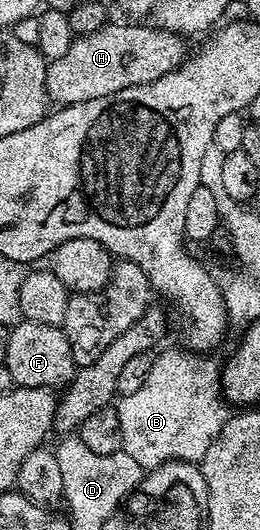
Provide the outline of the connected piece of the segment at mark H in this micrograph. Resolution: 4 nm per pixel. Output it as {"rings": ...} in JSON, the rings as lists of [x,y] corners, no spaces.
{"rings":[[[124,22],[128,24],[108,24],[105,28],[96,28],[93,32],[88,32],[85,36],[77,35],[72,41],[70,50],[66,50],[66,54],[62,54],[62,58],[51,61],[46,70],[46,94],[49,101],[53,105],[63,106],[69,108],[74,106],[78,102],[91,102],[93,98],[106,98],[106,94],[118,94],[118,90],[126,90],[130,86],[142,86],[143,84],[149,84],[154,82],[158,78],[162,78],[166,73],[173,72],[177,66],[186,58],[186,51],[184,52],[185,41],[181,37],[177,36],[174,32],[166,32],[155,26],[149,26],[149,28],[143,28],[143,23],[140,22]]]}

